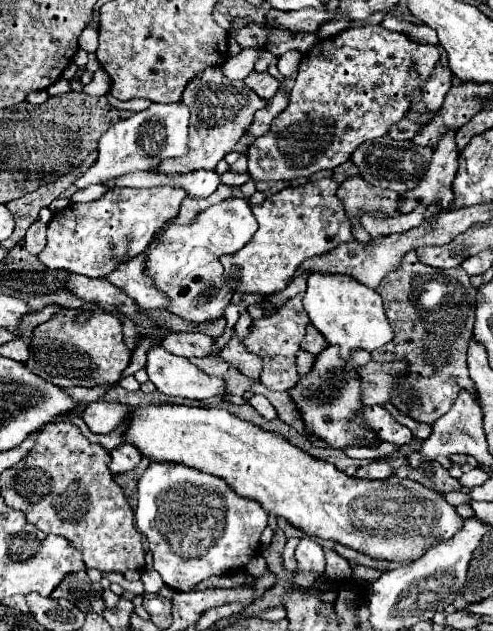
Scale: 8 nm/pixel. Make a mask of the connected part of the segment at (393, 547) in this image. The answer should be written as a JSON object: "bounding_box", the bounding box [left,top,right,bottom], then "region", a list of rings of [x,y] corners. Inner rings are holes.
{"bounding_box":[83,400,463,562],"region":[[[97,400],[87,404],[87,408],[83,410],[83,422],[93,434],[109,434],[115,432],[121,424],[127,424],[123,442],[133,444],[141,452],[141,456],[149,458],[151,462],[175,462],[217,476],[225,480],[239,496],[257,500],[269,514],[283,516],[289,524],[303,530],[305,534],[339,542],[375,560],[413,562],[421,558],[433,544],[453,538],[455,532],[463,528],[463,518],[457,514],[455,506],[451,506],[443,498],[441,492],[395,476],[385,480],[351,478],[333,464],[317,460],[301,448],[293,446],[281,434],[267,432],[223,408],[195,408],[185,404],[153,402],[137,408],[127,408],[125,404]]]}

